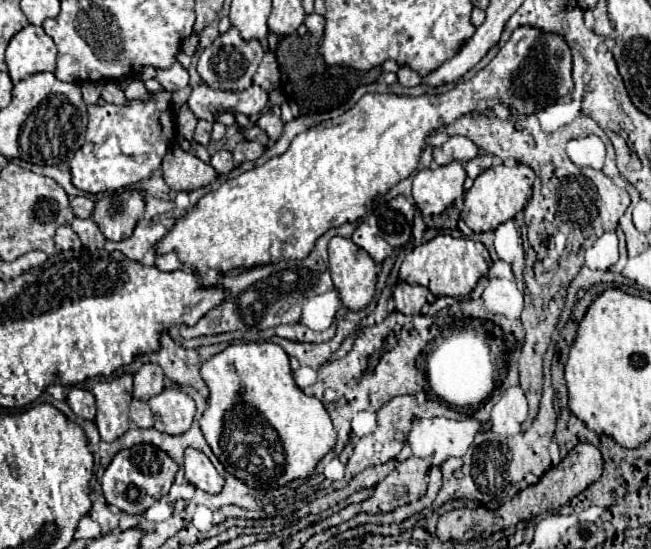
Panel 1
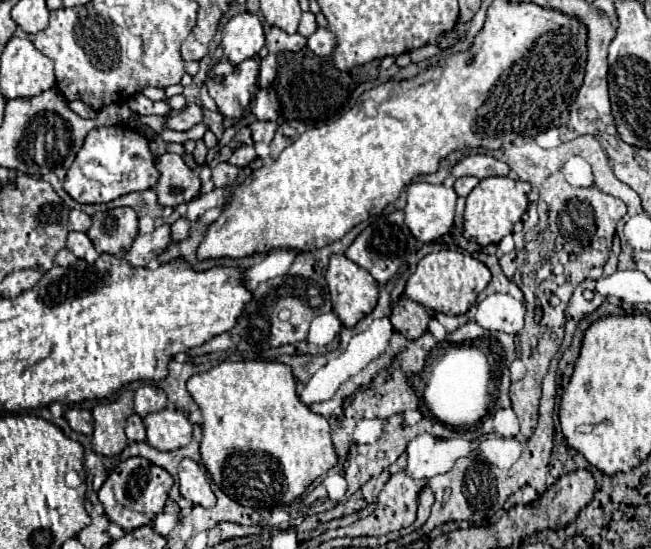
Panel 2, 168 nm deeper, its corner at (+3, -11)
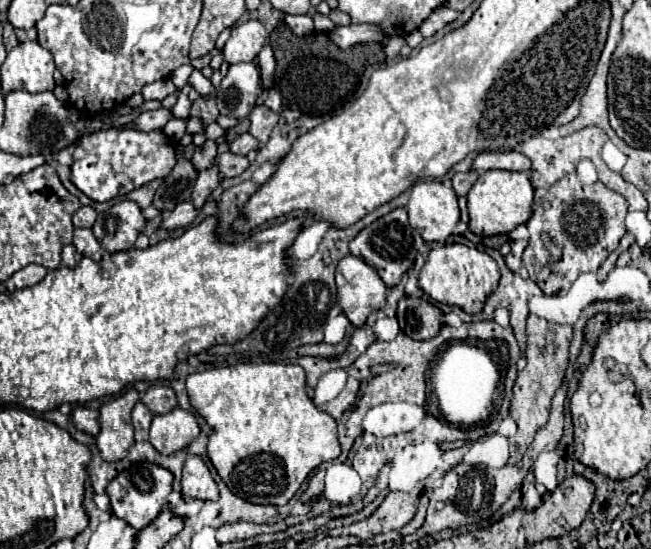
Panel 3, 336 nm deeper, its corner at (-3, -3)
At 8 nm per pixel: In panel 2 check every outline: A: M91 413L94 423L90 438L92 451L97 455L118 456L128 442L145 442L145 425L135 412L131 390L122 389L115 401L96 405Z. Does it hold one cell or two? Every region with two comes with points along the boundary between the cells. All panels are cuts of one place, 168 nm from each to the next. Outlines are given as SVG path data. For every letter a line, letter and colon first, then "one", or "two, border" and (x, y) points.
A: two, border (135, 412), (126, 420), (124, 428), (125, 437), (128, 441)

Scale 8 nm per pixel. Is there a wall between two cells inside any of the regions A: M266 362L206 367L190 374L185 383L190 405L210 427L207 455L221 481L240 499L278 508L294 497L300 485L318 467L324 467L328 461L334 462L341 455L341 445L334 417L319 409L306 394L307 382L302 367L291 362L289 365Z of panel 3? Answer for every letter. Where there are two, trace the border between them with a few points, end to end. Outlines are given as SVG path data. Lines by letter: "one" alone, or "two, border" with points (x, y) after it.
A: one

